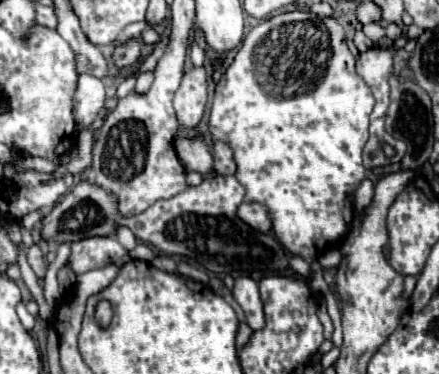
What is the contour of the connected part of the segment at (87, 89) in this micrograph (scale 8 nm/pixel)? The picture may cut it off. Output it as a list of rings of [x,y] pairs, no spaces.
[[[82,74],[78,80],[78,88],[74,94],[74,120],[78,124],[78,130],[88,128],[102,110],[106,100],[104,84],[100,78]]]

